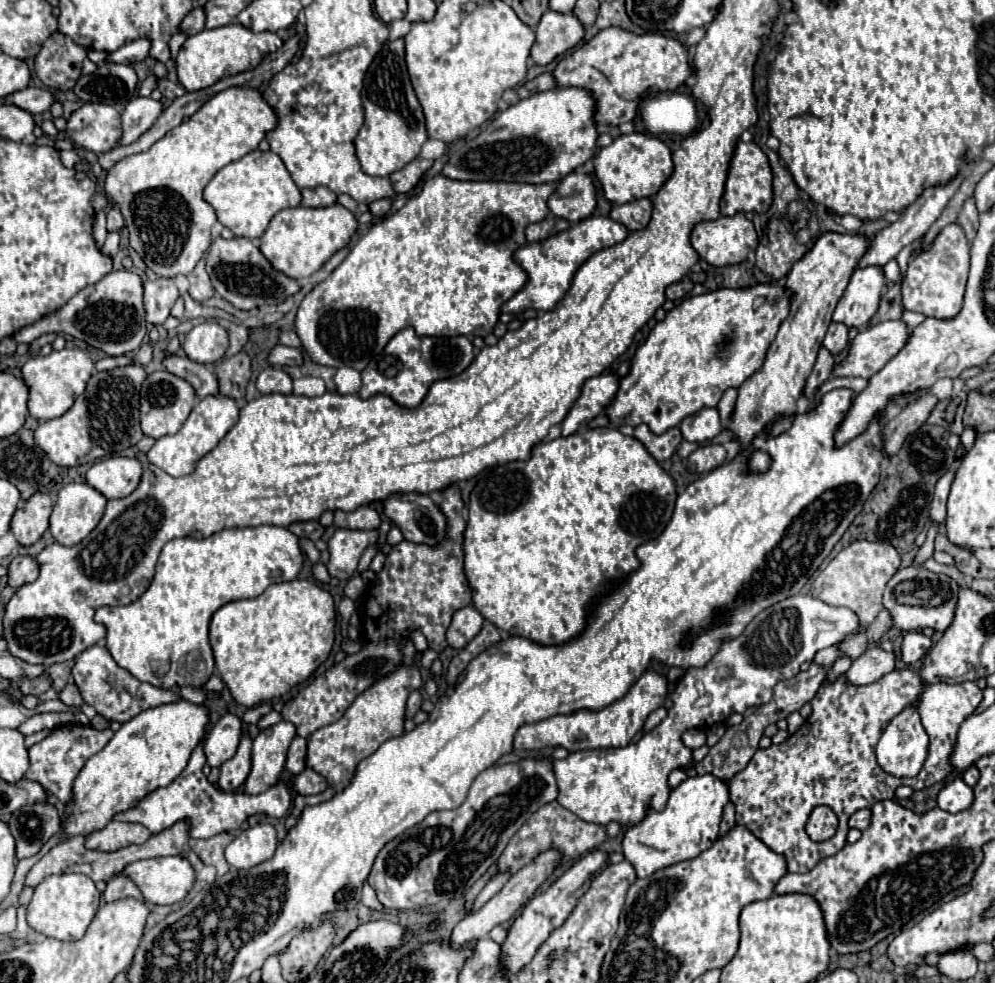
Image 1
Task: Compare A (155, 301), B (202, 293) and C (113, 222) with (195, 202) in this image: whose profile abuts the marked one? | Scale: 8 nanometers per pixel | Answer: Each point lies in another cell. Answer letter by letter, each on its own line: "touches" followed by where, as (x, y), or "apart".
A: touches (165, 277)
B: touches (194, 267)
C: touches (120, 214)

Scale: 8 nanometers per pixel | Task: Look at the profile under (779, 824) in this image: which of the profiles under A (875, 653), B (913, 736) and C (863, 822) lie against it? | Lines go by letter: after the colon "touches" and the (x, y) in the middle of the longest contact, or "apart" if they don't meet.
A: touches (869, 682)
B: touches (881, 734)
C: touches (854, 812)

